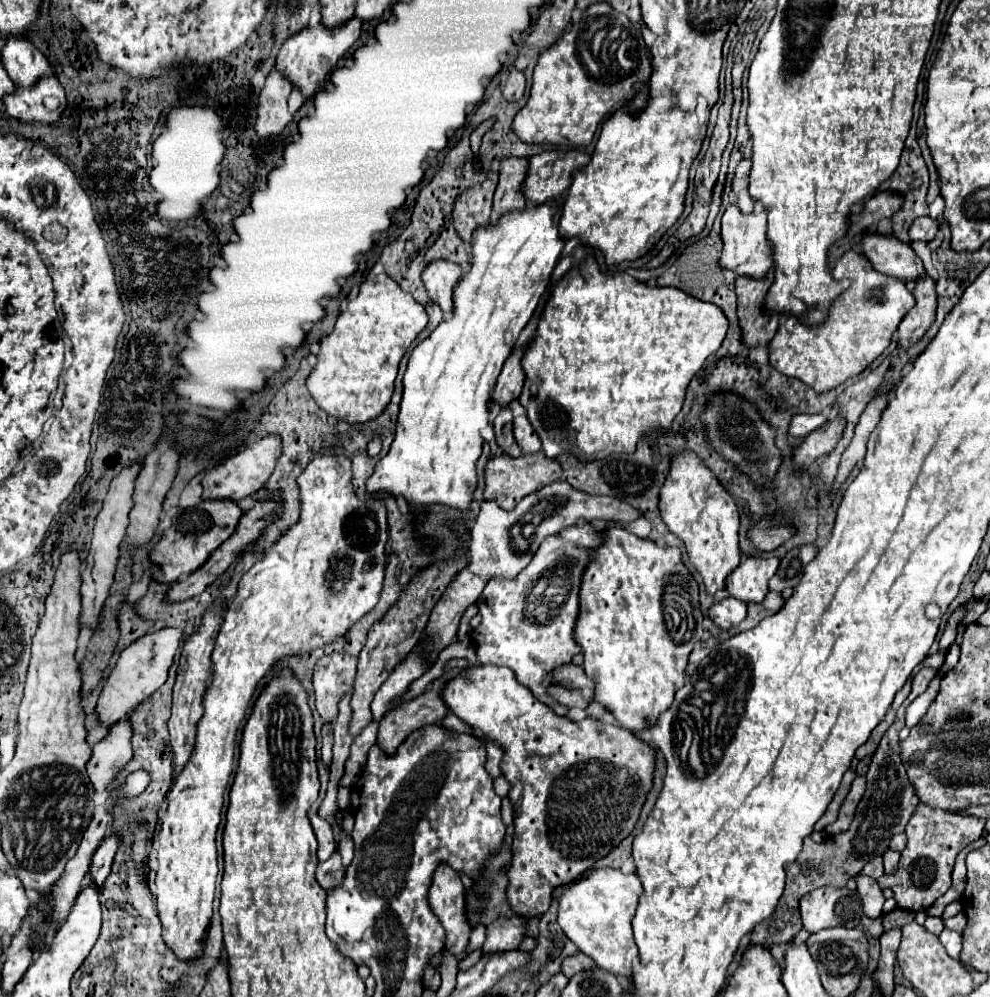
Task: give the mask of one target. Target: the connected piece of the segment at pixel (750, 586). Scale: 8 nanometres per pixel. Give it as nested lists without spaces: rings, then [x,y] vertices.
[[[745,558],[737,570],[727,578],[725,588],[729,596],[743,602],[763,602],[769,594],[769,580],[779,568],[779,558]]]

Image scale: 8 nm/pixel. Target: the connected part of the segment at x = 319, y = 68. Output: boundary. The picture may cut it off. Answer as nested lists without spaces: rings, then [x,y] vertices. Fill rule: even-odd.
[[[351,18],[345,26],[339,26],[337,30],[325,30],[321,24],[317,28],[303,28],[301,32],[291,36],[283,44],[283,48],[277,56],[275,68],[291,82],[293,88],[297,88],[303,94],[303,98],[311,98],[319,90],[319,86],[323,84],[325,76],[333,70],[337,60],[359,38],[359,32],[361,32],[361,22],[357,22],[357,18]]]

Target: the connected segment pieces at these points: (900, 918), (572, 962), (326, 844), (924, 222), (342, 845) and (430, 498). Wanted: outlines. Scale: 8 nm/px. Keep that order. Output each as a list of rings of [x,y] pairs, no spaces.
[[[895,909],[883,915],[883,927],[885,931],[896,927],[900,928],[905,924],[906,921],[904,920],[904,912],[901,911],[901,909]]]
[[[577,952],[575,956],[569,956],[569,958],[563,962],[561,972],[563,972],[567,978],[571,978],[571,976],[575,976],[575,974],[579,974],[579,972],[583,972],[583,970],[591,970],[591,968],[595,968],[595,962],[593,962],[589,956]]]
[[[309,816],[311,818],[311,824],[313,824],[313,830],[315,830],[315,836],[317,836],[317,842],[319,842],[319,848],[317,848],[317,856],[319,856],[319,862],[325,862],[333,850],[335,850],[335,840],[333,840],[333,832],[331,832],[331,826],[329,822],[325,822],[323,818],[319,816]]]
[[[923,216],[923,218],[917,218],[913,222],[913,226],[909,228],[909,240],[915,242],[915,240],[923,240],[923,242],[931,242],[935,238],[939,230],[939,224],[937,220],[931,220],[929,216]]]
[[[341,834],[341,842],[339,842],[339,852],[341,852],[341,858],[343,858],[343,864],[349,866],[351,860],[353,860],[353,840],[345,834]]]
[[[547,202],[545,206],[525,210],[525,214],[509,214],[509,218],[501,218],[495,226],[477,230],[473,238],[473,266],[455,286],[455,310],[451,318],[443,320],[427,340],[419,342],[409,358],[409,366],[403,376],[403,402],[395,440],[387,456],[377,462],[373,476],[367,480],[367,494],[381,492],[393,498],[403,496],[415,518],[415,528],[423,524],[427,506],[431,504],[471,510],[471,500],[477,490],[477,460],[481,458],[485,444],[481,426],[489,422],[491,392],[501,374],[503,362],[511,354],[521,330],[531,320],[543,292],[547,290],[551,272],[565,244],[557,230],[559,218],[553,218],[555,212],[557,208]]]

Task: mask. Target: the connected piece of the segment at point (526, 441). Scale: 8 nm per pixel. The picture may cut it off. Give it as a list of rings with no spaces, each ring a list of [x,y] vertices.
[[[519,416],[513,420],[513,432],[515,432],[515,440],[521,446],[523,454],[533,454],[533,452],[541,450],[541,442],[525,416]]]

